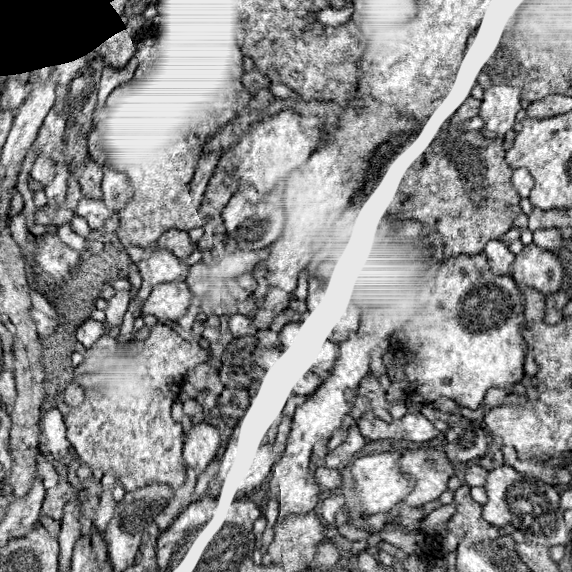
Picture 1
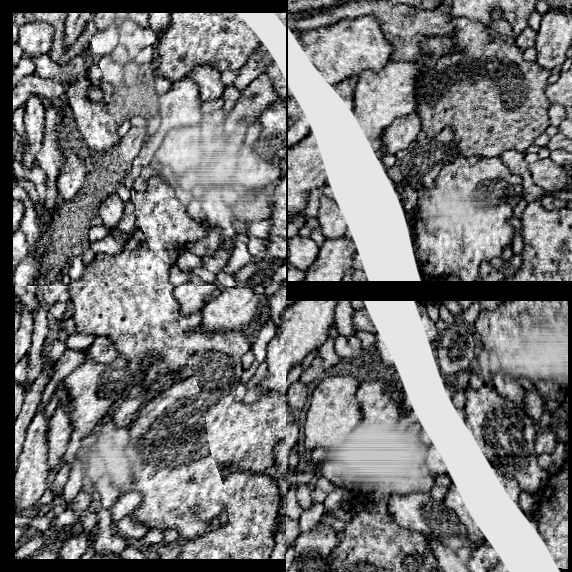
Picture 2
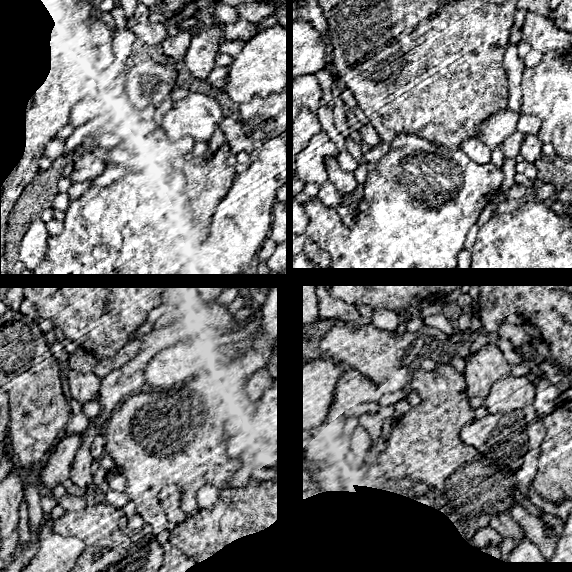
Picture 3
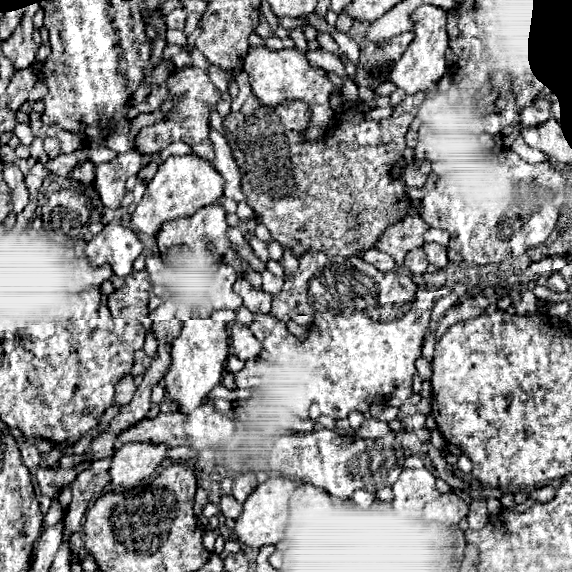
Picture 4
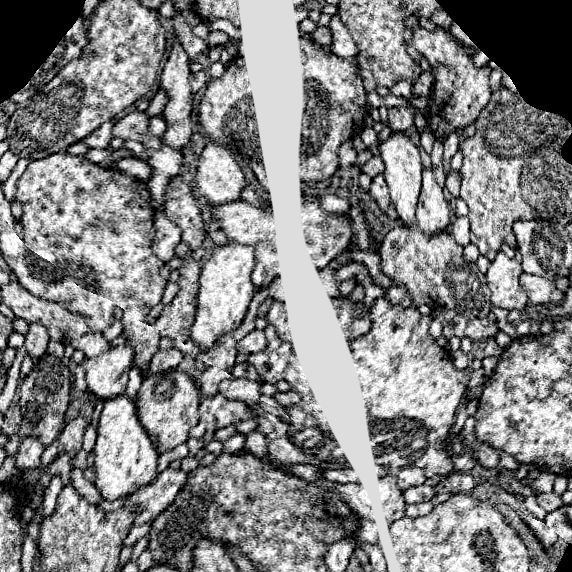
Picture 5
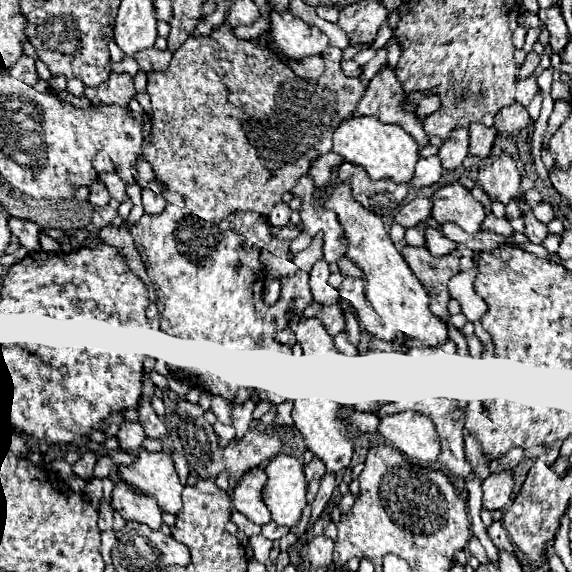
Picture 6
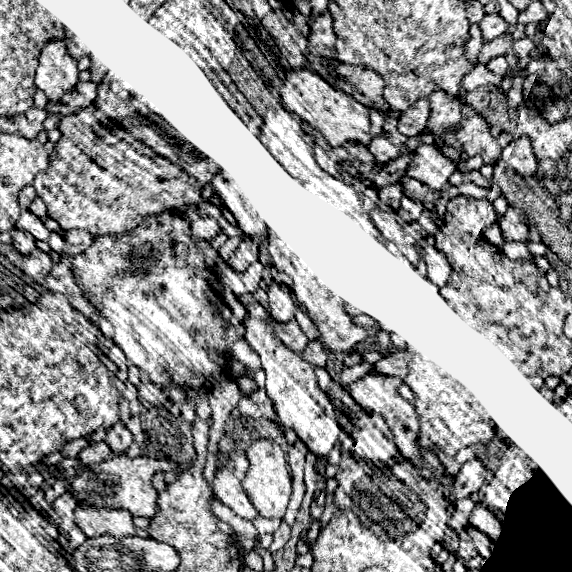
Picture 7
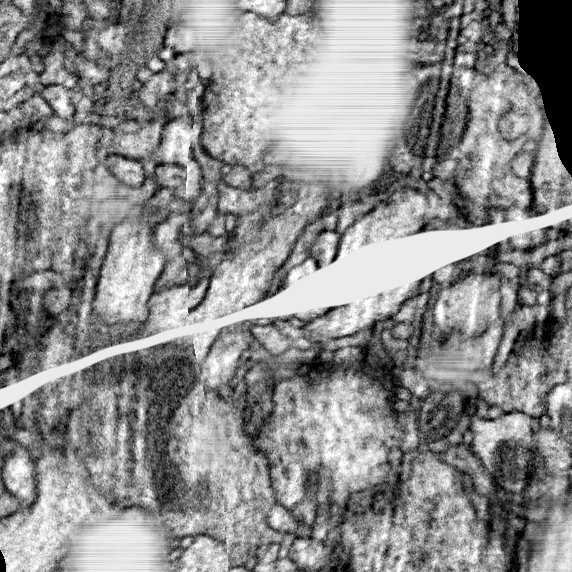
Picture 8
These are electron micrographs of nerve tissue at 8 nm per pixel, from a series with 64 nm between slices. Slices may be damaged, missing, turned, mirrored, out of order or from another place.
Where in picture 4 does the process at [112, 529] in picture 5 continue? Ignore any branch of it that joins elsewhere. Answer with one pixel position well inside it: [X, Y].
[194, 98]

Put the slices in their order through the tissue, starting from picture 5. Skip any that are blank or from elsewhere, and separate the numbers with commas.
5, 4, 3, 6, 7, 8, 2, 1

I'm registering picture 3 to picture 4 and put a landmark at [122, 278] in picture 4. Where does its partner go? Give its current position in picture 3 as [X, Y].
[203, 145]

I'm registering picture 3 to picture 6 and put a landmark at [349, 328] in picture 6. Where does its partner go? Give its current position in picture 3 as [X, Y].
[261, 268]

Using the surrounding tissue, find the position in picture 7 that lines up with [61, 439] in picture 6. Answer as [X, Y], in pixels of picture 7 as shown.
[28, 464]

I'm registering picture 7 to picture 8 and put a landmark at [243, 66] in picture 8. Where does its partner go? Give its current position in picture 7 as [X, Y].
[517, 291]

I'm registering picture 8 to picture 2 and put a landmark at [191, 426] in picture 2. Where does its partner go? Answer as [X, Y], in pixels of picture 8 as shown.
[434, 112]

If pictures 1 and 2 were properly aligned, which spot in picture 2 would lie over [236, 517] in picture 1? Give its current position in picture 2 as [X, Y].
[225, 348]

